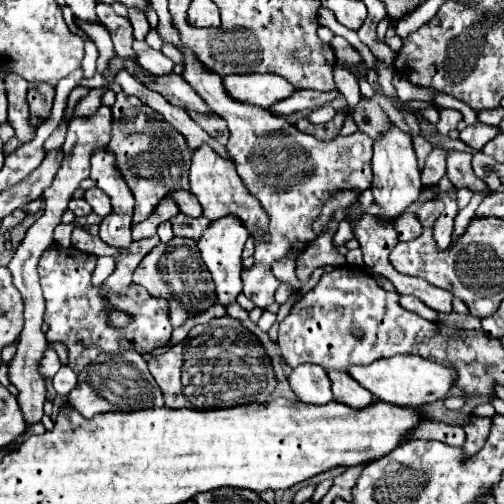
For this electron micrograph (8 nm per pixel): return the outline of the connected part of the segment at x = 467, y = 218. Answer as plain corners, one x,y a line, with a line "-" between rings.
473,194
471,202
467,204
467,208
463,208
463,210
457,214
457,218
455,218
455,228
453,228
453,236
451,236
453,242
455,242
455,238
459,238
459,234
463,234
463,230
467,230
467,226
469,226
469,222
471,222
471,216
475,214
477,206
481,204
481,200
483,200
481,194

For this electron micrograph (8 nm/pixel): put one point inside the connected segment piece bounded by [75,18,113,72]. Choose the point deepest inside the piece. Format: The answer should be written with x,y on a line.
102,40

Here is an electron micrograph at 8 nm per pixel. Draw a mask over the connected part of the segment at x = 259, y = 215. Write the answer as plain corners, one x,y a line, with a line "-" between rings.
201,146
197,152
193,152
193,162
189,168
189,182
191,182
191,192
199,198
201,206
203,206
203,216
207,220
235,216
249,230
249,236
259,234
259,230
267,230
267,214
261,208
261,204
245,188
243,180
235,172
233,162
221,158
209,146

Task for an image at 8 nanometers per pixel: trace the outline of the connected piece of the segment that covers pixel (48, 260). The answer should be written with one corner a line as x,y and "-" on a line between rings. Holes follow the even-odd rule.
59,244
49,246
37,264
43,296
47,302
45,322
49,324
47,340
61,340
69,348
69,366
73,372
81,372
87,364
103,352
122,352
135,348
141,356
151,354
155,348
169,346
171,322
169,322
169,302
165,298
153,298
145,288
131,284
123,292
113,292
103,286
95,288
91,284
91,274
97,256
77,250
75,246
63,248
-
109,312
125,312
133,320
123,328
109,322

